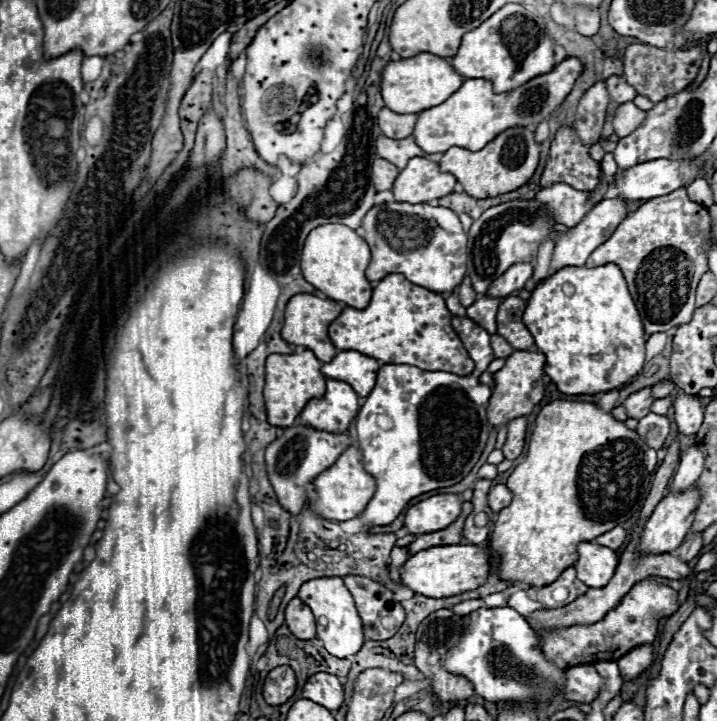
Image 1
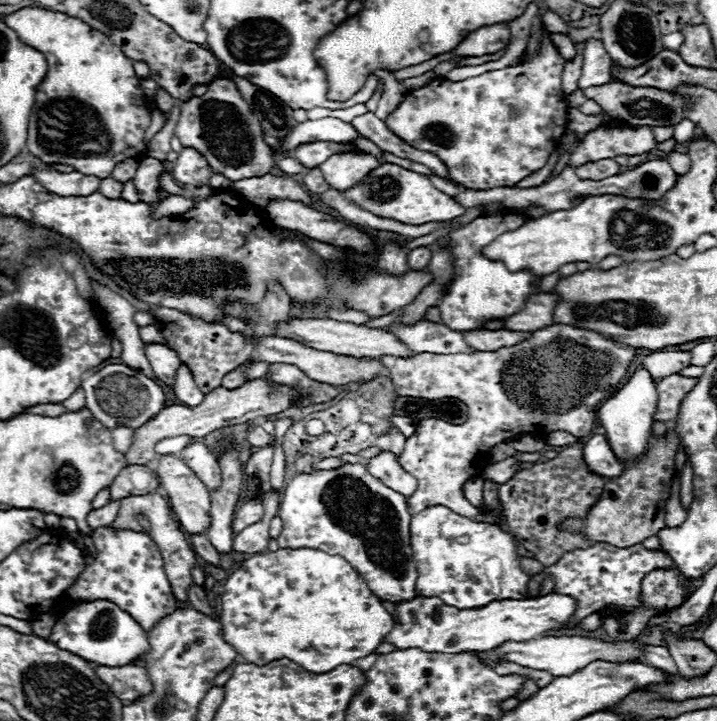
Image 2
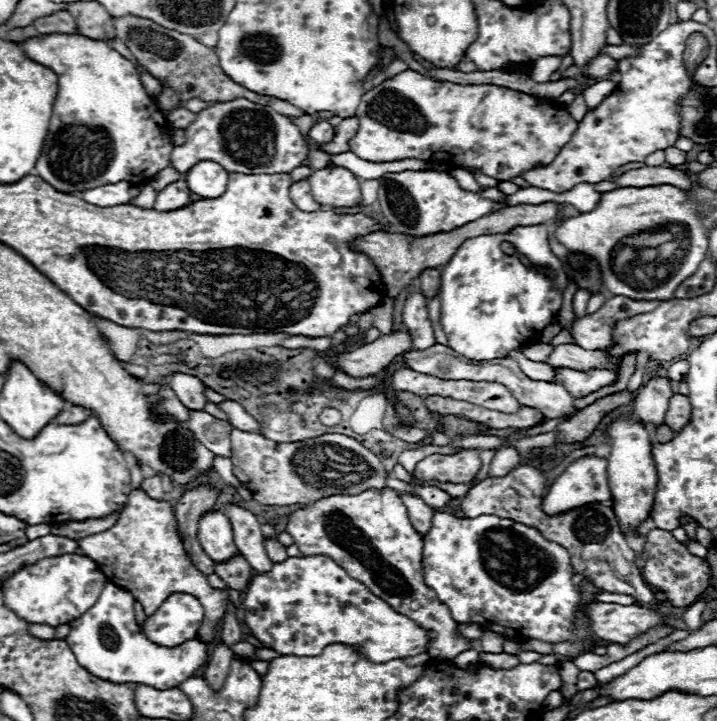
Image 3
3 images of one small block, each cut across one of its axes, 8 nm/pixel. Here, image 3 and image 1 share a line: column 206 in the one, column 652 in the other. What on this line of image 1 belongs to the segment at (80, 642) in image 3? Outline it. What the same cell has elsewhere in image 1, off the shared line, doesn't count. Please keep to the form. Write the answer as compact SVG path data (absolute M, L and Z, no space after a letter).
M642 646L620 658L620 672L624 680L638 678L654 660L654 646Z

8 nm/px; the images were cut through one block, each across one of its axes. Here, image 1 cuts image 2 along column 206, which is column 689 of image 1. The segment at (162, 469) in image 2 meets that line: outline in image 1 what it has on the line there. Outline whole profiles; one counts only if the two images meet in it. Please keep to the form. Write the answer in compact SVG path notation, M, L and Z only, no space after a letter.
M694 486L682 494L664 496L644 524L636 550L640 554L674 552L692 526L698 502L700 492Z

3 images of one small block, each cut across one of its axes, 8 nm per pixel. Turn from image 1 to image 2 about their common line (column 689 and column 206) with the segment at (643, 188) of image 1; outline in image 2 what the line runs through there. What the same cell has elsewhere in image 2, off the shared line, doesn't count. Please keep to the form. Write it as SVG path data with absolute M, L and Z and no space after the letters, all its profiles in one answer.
M184 148L184 150L178 154L178 160L174 162L172 176L174 176L174 180L178 180L180 184L200 188L200 186L206 186L206 184L210 182L210 178L212 178L212 168L210 168L210 164L206 162L206 158L204 158L200 152Z

